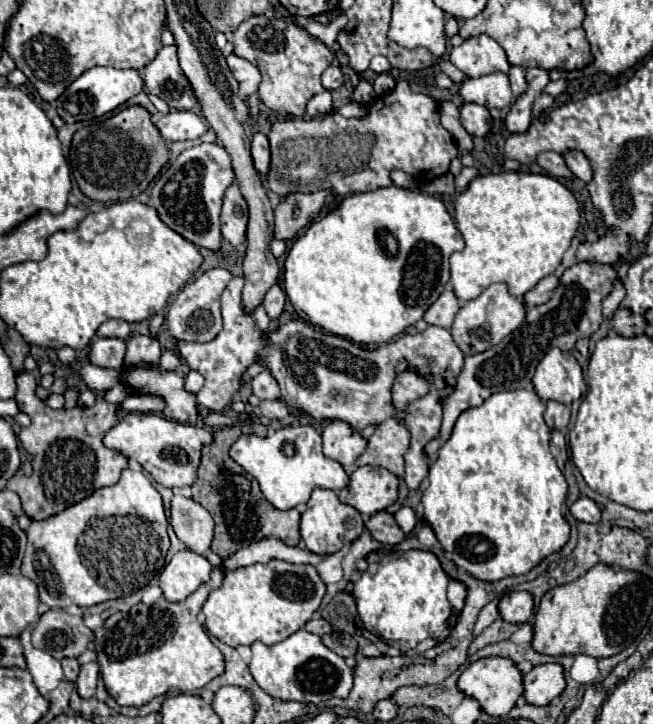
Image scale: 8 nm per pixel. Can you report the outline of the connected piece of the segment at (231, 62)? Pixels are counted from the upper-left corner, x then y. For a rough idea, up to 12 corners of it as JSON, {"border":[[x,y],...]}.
{"border":[[227,55],[243,97],[257,93],[261,73],[247,59]]}

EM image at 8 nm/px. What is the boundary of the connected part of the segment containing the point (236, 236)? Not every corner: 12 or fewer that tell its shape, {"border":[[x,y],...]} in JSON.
{"border":[[239,185],[223,195],[221,227],[231,245],[245,243],[247,201]]}

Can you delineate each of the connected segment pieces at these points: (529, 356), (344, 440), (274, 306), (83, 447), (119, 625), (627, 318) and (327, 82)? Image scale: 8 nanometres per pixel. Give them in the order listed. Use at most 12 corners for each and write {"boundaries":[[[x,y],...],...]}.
{"boundaries":[[[575,263],[507,339],[465,357],[431,459],[465,409],[523,389],[603,321],[615,265]],[[345,421],[323,429],[323,455],[353,465],[367,441]],[[273,285],[263,301],[269,319],[279,319],[285,293]],[[17,375],[31,417],[31,477],[7,489],[33,521],[115,485],[127,457],[103,445],[117,407],[51,409]],[[223,569],[93,631],[121,707],[201,689],[225,671],[199,623]],[[617,309],[611,327],[633,337],[633,317],[627,309]],[[331,63],[321,75],[325,89],[339,89],[345,77],[339,63]]]}

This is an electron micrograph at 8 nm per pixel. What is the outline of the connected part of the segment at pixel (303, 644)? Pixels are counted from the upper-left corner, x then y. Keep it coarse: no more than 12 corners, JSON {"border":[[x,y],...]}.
{"border":[[305,629],[251,645],[275,699],[347,699],[353,669]]}

